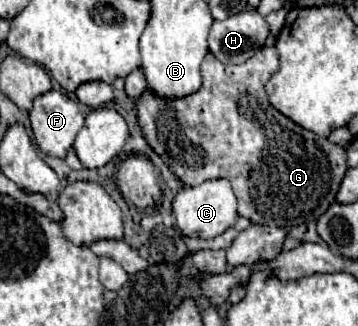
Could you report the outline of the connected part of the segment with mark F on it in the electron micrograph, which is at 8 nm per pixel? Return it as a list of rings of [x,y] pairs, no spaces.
[[[53,89],[53,91],[49,91],[49,93],[41,95],[41,97],[35,97],[33,109],[29,111],[29,119],[31,119],[31,127],[33,127],[33,137],[35,137],[37,145],[39,145],[39,149],[45,155],[63,159],[67,155],[67,151],[71,149],[71,145],[75,141],[75,135],[83,127],[85,115],[83,115],[81,107],[73,99],[69,99],[65,93]]]

